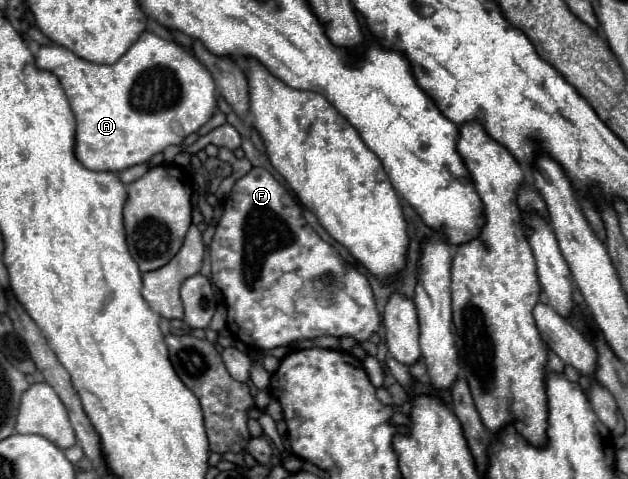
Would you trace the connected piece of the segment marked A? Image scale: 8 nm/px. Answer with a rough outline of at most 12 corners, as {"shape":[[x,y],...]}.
{"shape":[[143,32],[111,66],[59,44],[89,170],[143,164],[207,124],[211,72]]}

